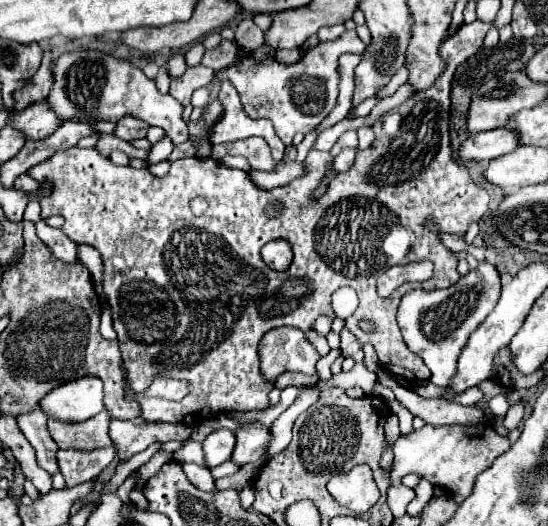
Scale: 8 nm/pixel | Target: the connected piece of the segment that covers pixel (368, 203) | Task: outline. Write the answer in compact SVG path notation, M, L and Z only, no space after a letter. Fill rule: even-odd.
M475 20L471 24L463 24L451 38L447 38L441 48L439 48L439 56L445 60L445 70L437 76L437 80L433 82L431 88L425 88L425 90L419 90L415 92L405 104L401 104L399 108L393 108L393 110L387 110L385 114L381 114L377 118L377 122L373 124L373 130L375 130L375 142L371 148L367 150L359 150L359 154L355 156L355 162L353 166L347 170L347 172L341 172L339 176L333 178L333 182L329 184L329 192L325 192L317 202L311 200L311 194L313 190L319 186L319 182L323 180L325 176L325 170L327 170L327 164L331 160L331 154L329 152L319 152L319 158L311 158L309 162L309 170L307 170L307 176L301 176L293 182L289 182L287 186L279 186L279 188L273 188L269 192L263 192L259 188L255 188L255 184L251 184L249 176L243 174L243 170L233 170L233 168L227 168L223 164L219 164L217 160L212 158L199 158L190 157L183 158L183 160L175 160L171 162L171 170L167 176L163 178L155 178L153 174L151 176L143 176L143 174L149 174L147 168L143 170L133 170L133 168L121 168L121 166L115 166L109 158L101 156L95 148L67 148L65 152L57 152L53 154L49 160L33 166L29 170L29 176L33 176L35 180L51 180L51 186L53 186L53 192L49 198L41 200L41 218L49 218L49 216L63 216L63 226L61 230L73 240L73 242L79 242L79 244L91 244L93 248L97 248L101 252L101 260L103 260L103 290L105 290L105 298L107 298L107 304L111 306L111 318L113 318L113 328L117 332L117 340L121 344L121 354L123 354L123 366L127 370L127 378L129 378L129 386L131 390L137 390L137 392L143 392L143 386L147 386L147 376L179 376L181 380L187 380L189 384L189 394L181 400L181 402L169 402L169 400L159 400L159 398L145 398L141 402L143 406L143 418L145 420L151 420L151 422L171 422L171 424L187 424L187 426L195 426L211 416L215 416L217 412L223 412L223 410L263 410L269 406L269 392L273 390L273 382L267 382L263 376L261 376L261 370L259 370L259 354L257 354L257 346L259 346L259 340L263 338L263 334L271 328L277 328L277 326L295 326L295 328L301 328L307 336L307 340L317 348L317 352L321 356L325 356L329 352L329 344L327 344L326 337L313 332L313 322L317 320L319 314L327 314L331 320L335 318L333 316L333 308L331 308L331 294L335 290L339 290L341 286L351 286L353 290L357 290L359 298L359 304L355 312L351 317L345 320L345 326L351 331L351 333L361 342L361 344L370 343L373 345L377 356L379 356L379 362L385 370L389 370L391 374L395 376L401 376L409 382L427 382L429 380L429 368L423 364L423 360L409 352L403 336L401 336L401 330L397 326L397 308L399 308L399 302L401 298L405 296L405 292L409 290L415 290L415 288L423 288L423 290L439 290L439 288L449 288L453 286L461 274L457 272L457 256L447 250L445 246L441 246L441 240L437 238L437 230L445 230L445 232L461 232L465 234L469 224L471 222L477 222L485 212L487 212L487 204L489 204L489 194L485 188L479 188L475 182L471 182L469 178L469 172L465 166L457 164L453 158L451 158L451 142L449 142L449 92L451 92L451 78L453 78L453 72L455 68L465 62L469 56L473 56L479 46L483 44L483 38L487 34L487 30L491 28L493 24L485 24L481 20ZM195 198L205 198L207 202L207 210L201 214L201 216L195 216L191 212L191 200ZM275 202L281 204L279 208L279 216L275 218L267 218L267 208L273 206ZM277 238L283 238L291 244L293 252L295 252L295 258L291 262L291 266L285 270L285 272L277 272L277 270L271 270L263 258L261 258L261 248L271 242L271 240L277 240ZM419 260L431 260L435 264L435 276L433 280L425 282L425 284L405 284L401 286L391 298L387 300L381 300L375 292L375 280L381 272L385 272L387 268L395 266L395 264L409 264L409 262L419 262ZM287 282L287 302L275 302L275 292ZM361 320L373 320L377 324L377 330L373 333L366 333L359 327L359 321Z

